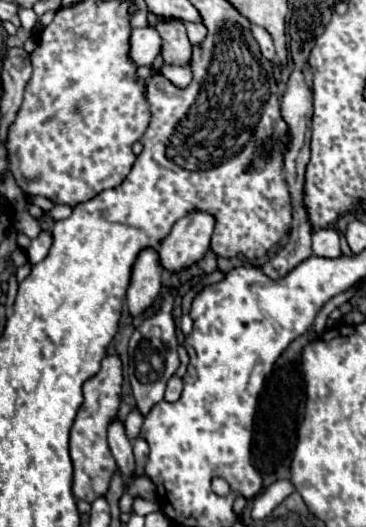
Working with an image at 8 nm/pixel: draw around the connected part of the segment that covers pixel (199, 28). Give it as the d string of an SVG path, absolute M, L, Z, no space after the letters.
M185 23L187 27L187 35L189 35L189 41L195 45L197 39L205 39L207 35L207 27L201 25L201 23Z

